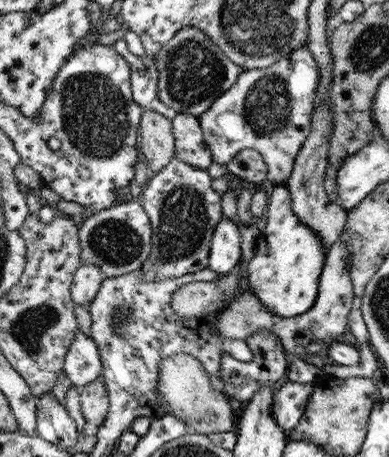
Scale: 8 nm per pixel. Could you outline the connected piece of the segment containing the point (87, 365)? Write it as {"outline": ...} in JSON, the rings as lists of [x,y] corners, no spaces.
{"outline":[[[85,333],[76,335],[70,351],[66,355],[65,375],[75,387],[85,387],[103,374],[102,359],[97,344]]]}

